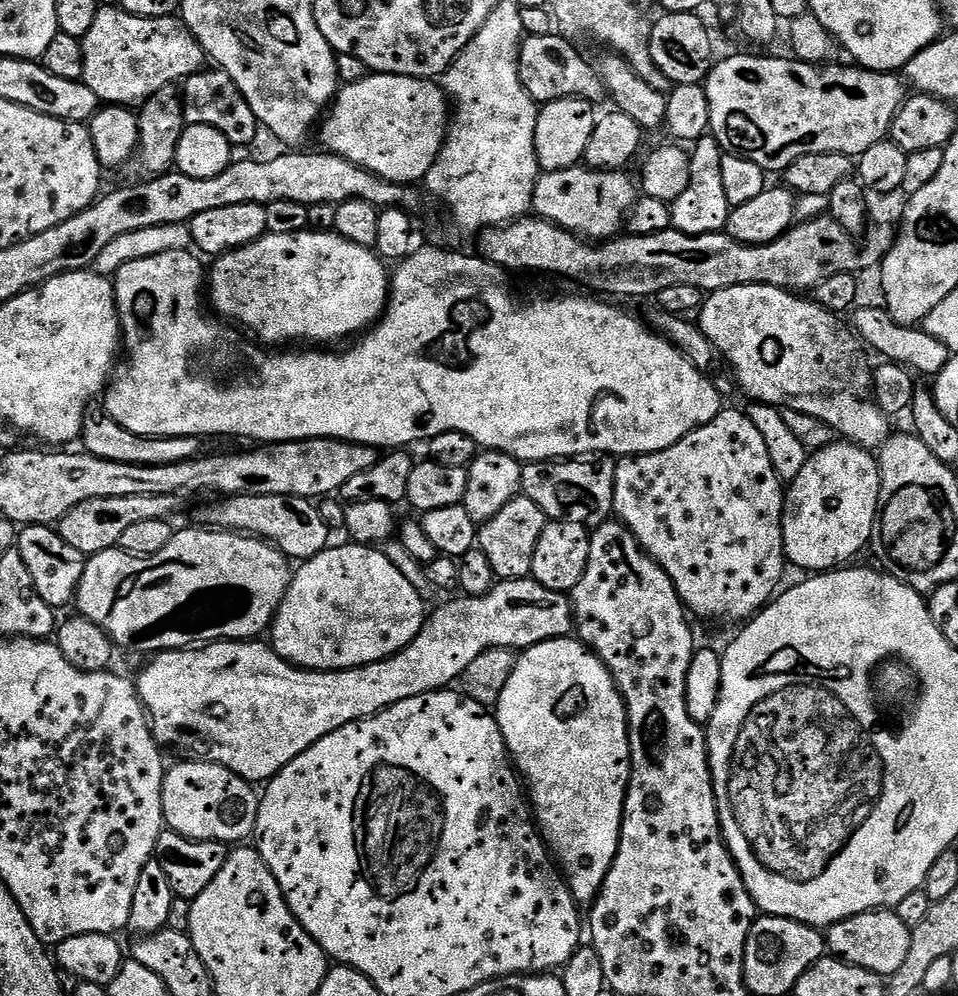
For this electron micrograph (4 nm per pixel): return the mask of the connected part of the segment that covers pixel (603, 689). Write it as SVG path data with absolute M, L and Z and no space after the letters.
M561 638L535 644L517 655L510 682L506 682L494 705L494 715L508 755L526 781L526 792L544 843L562 869L577 905L591 905L618 854L624 799L632 773L628 707L616 688L611 670L579 639Z

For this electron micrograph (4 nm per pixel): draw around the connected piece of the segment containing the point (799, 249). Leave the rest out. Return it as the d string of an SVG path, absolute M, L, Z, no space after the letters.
M827 215L818 216L814 220L805 220L797 223L795 226L789 228L787 232L784 232L780 237L778 237L777 240L770 242L769 244L739 244L734 238L730 238L724 232L711 232L710 234L698 234L697 236L691 236L685 232L677 232L675 230L659 232L658 234L650 234L649 236L630 236L627 234L621 234L611 240L603 242L589 242L587 239L577 236L576 233L568 231L567 228L562 228L559 224L553 224L551 220L543 218L537 218L537 220L532 219L533 218L521 218L499 228L483 229L478 236L478 239L480 239L480 248L478 248L479 255L483 256L485 260L490 261L492 264L496 264L499 268L503 268L505 270L511 270L511 268L525 268L528 272L549 272L552 276L565 276L568 280L577 280L578 283L585 284L585 286L588 287L585 289L591 290L596 294L603 294L608 298L616 298L612 296L648 296L648 298L652 298L655 297L656 293L661 292L661 290L666 286L674 286L675 284L698 286L700 291L705 294L711 294L718 290L722 290L723 288L738 286L739 284L769 284L775 288L786 288L789 290L804 290L800 288L809 288L809 290L814 290L819 286L819 284L823 283L824 280L830 278L837 272L855 274L859 272L861 268L879 265L880 261L884 259L886 253L892 249L892 242L894 239L893 225L875 225L867 229L866 235L863 237L863 239L865 238L864 245L859 248L859 246L852 241L855 240L853 233L845 231L844 228L838 226L838 222L836 220L829 218Z

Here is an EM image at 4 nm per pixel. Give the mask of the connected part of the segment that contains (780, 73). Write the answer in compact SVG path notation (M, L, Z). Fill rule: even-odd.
M728 56L725 60L717 59L712 65L712 70L708 74L704 84L704 92L708 95L710 102L710 132L720 143L721 149L725 153L734 156L745 156L750 162L754 162L759 168L764 169L765 173L783 173L790 162L802 158L806 154L822 154L823 152L837 152L843 156L859 158L863 152L870 150L874 142L882 142L892 131L892 123L896 117L896 111L904 105L906 99L906 84L899 75L891 72L870 72L866 68L851 66L843 68L840 62L829 63L826 65L804 64L803 61L789 58L789 60L779 60L776 56Z

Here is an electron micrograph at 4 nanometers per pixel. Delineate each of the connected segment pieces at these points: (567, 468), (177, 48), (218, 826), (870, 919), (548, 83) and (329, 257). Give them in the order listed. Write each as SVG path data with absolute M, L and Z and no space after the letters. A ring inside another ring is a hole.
M587 452L585 456L574 456L562 460L533 460L522 467L523 495L529 496L544 511L549 521L565 520L581 523L589 530L595 530L599 524L605 524L614 512L614 494L616 493L616 460L607 454Z
M119 6L101 7L82 43L83 82L108 106L139 106L158 94L158 90L173 87L201 71L206 64L204 47L196 41L183 19L175 15L146 18L131 16Z
M211 762L176 764L167 769L162 786L164 822L171 831L191 840L217 840L225 846L235 845L253 835L258 818L258 792L249 781L229 768Z
M892 910L863 912L837 924L830 924L826 929L826 948L835 959L845 960L859 968L876 972L882 978L893 976L902 970L902 962L906 962L906 953L910 950L912 929L902 922Z
M525 35L520 42L520 81L530 98L537 105L549 104L552 100L561 100L577 96L580 100L599 102L605 99L604 81L600 73L586 57L580 56L573 41L559 35Z
M334 230L265 234L252 244L215 257L213 264L216 265L210 268L206 280L211 307L225 321L235 322L257 341L268 346L283 345L280 344L283 340L305 340L308 346L332 346L335 340L344 340L352 335L355 337L371 328L388 306L390 272L384 269L387 268L385 261L373 249L358 246L358 242L350 242Z

